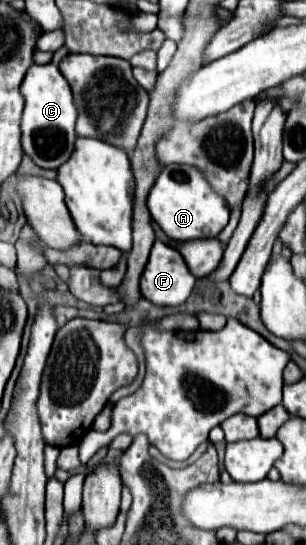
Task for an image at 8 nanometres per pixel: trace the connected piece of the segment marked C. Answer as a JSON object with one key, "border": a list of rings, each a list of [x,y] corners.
{"border":[[[33,64],[21,82],[21,94],[25,98],[25,108],[21,118],[23,152],[31,156],[39,168],[57,170],[63,162],[69,160],[77,138],[75,134],[77,108],[73,104],[71,88],[55,64],[43,64],[43,66]]]}

